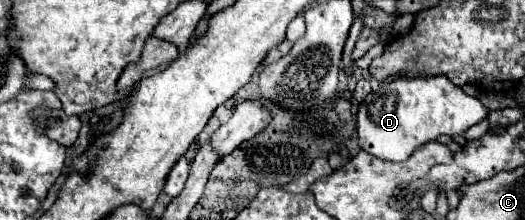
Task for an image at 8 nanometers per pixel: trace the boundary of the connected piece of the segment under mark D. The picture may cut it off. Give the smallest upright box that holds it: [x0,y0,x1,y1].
[358,76,488,162]

